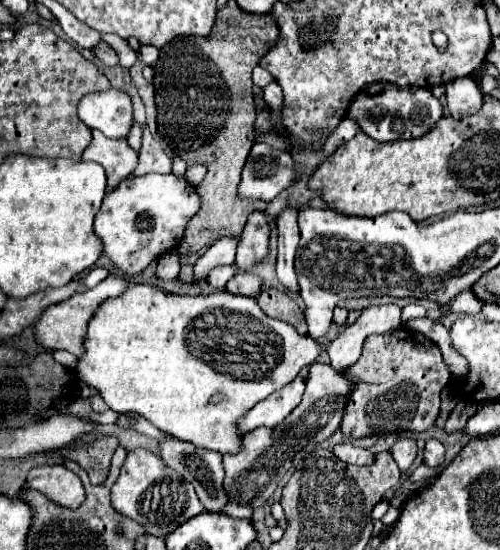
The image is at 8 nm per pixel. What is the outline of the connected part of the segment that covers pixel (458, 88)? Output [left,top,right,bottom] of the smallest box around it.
[446,75,482,119]

